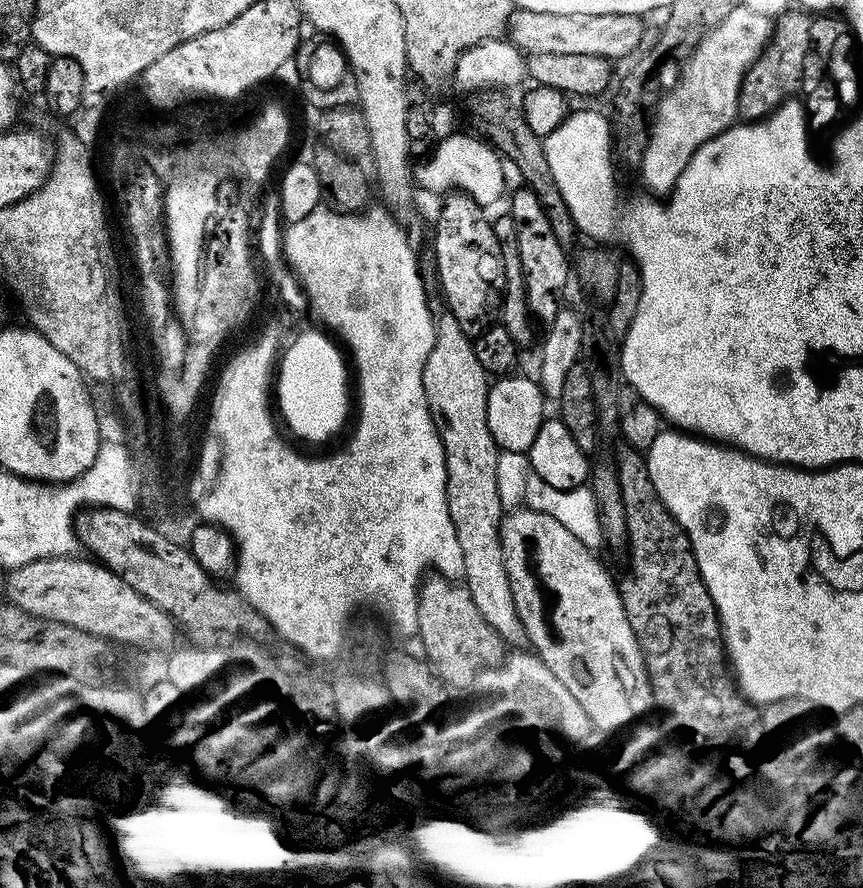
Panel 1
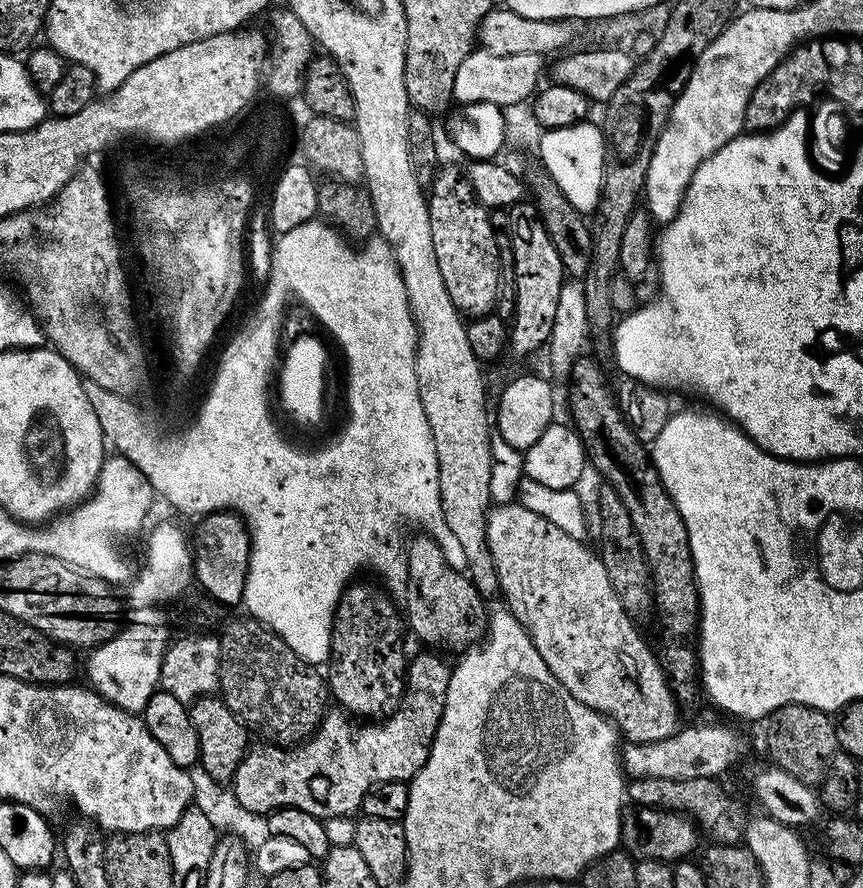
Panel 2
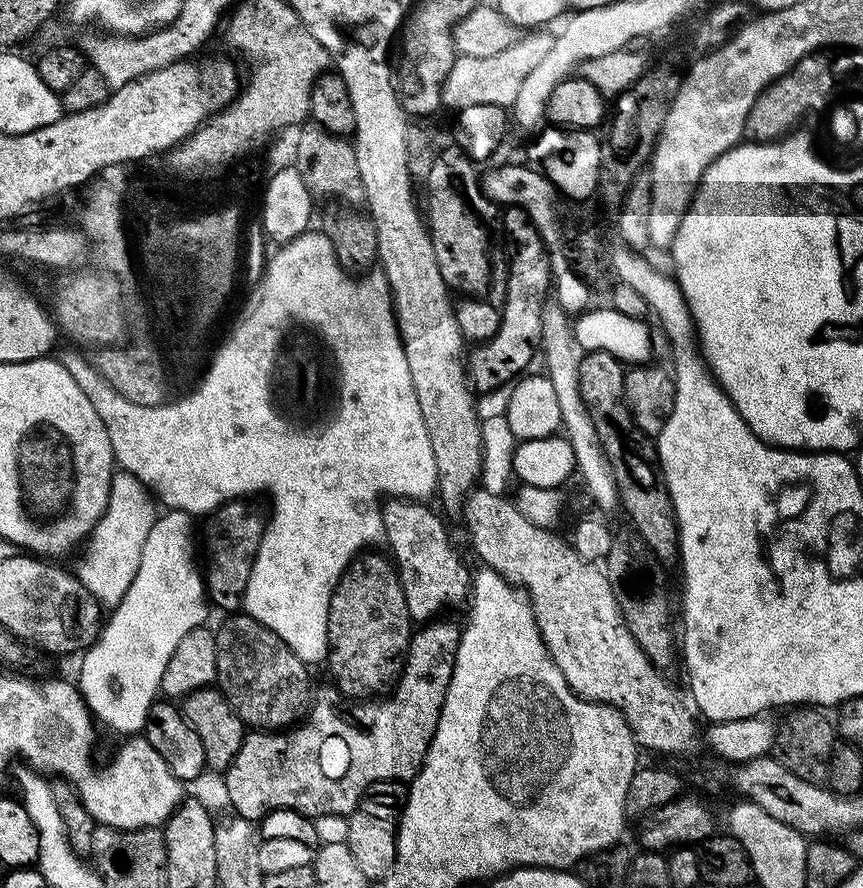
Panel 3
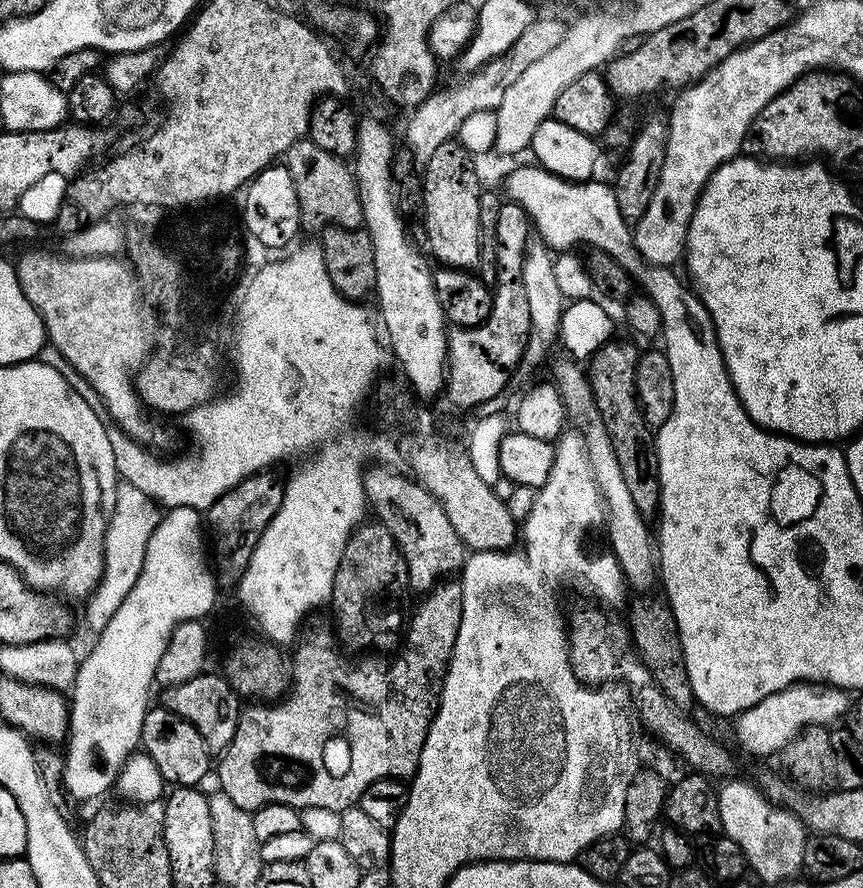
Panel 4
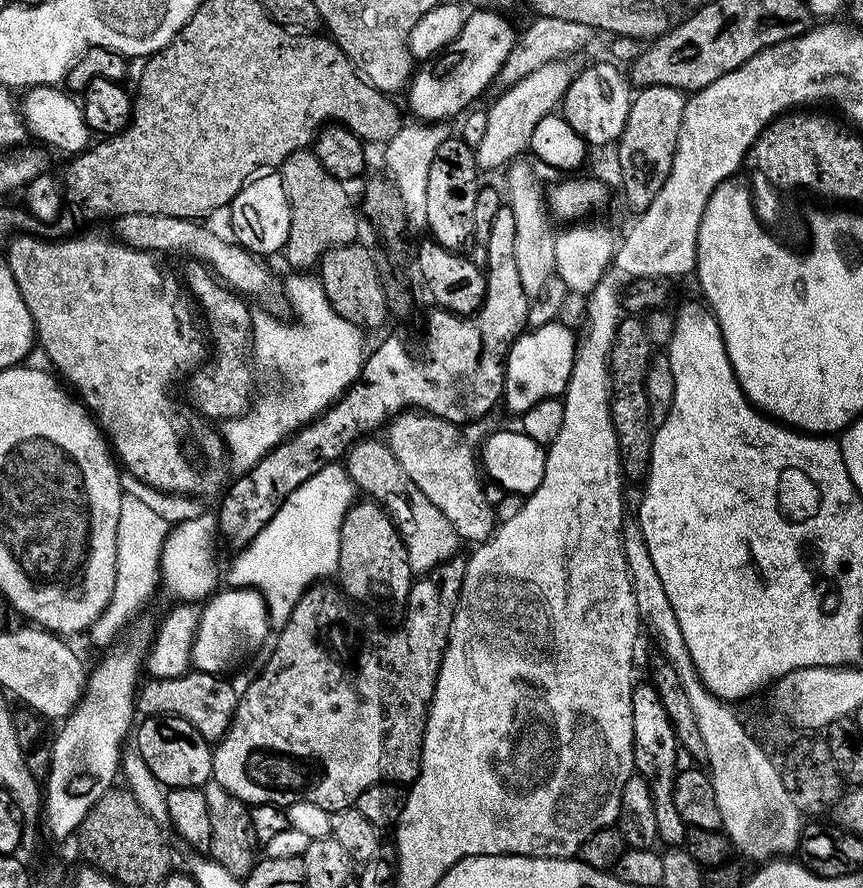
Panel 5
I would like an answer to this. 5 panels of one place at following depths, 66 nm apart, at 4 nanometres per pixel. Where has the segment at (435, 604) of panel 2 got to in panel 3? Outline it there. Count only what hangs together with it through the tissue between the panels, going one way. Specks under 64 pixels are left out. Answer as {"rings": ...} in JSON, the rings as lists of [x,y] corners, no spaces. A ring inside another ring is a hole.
{"rings":[[[388,498],[383,501],[380,513],[384,523],[384,538],[387,547],[392,547],[390,556],[398,565],[400,573],[400,585],[406,594],[406,606],[412,615],[413,621],[428,622],[439,617],[443,608],[456,608],[463,605],[469,599],[472,591],[473,573],[468,572],[466,565],[460,561],[458,553],[452,549],[452,540],[444,529],[444,524],[428,509],[429,505],[415,500],[403,498]]]}

